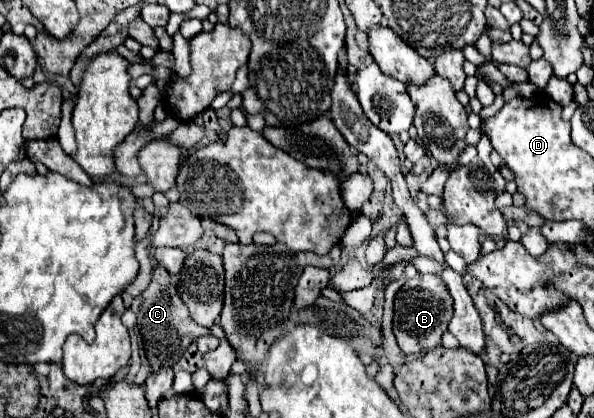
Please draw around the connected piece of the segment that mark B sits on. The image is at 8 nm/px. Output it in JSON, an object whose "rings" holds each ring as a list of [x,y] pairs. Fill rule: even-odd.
{"rings":[[[417,274],[407,280],[395,296],[395,314],[393,314],[393,332],[403,354],[427,352],[439,346],[443,332],[451,320],[451,296],[443,280],[435,274]]]}

